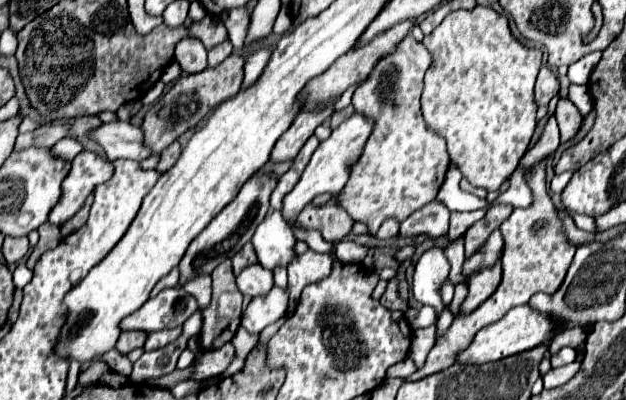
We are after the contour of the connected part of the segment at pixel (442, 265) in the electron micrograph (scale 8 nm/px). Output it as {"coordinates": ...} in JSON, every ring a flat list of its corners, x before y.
{"coordinates":[[439,247,427,249,417,265,415,265,415,277,413,277,413,295,422,304,435,305,437,313,441,313,443,302,439,293,441,281,447,277,449,261,443,255]]}

